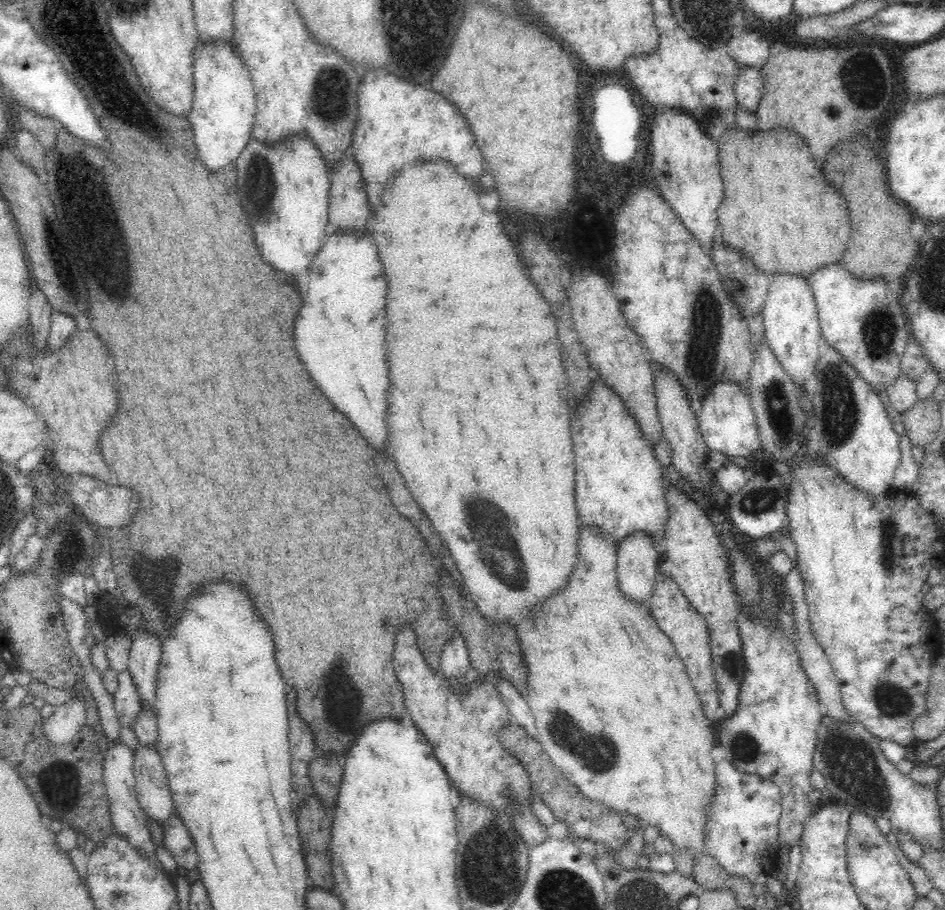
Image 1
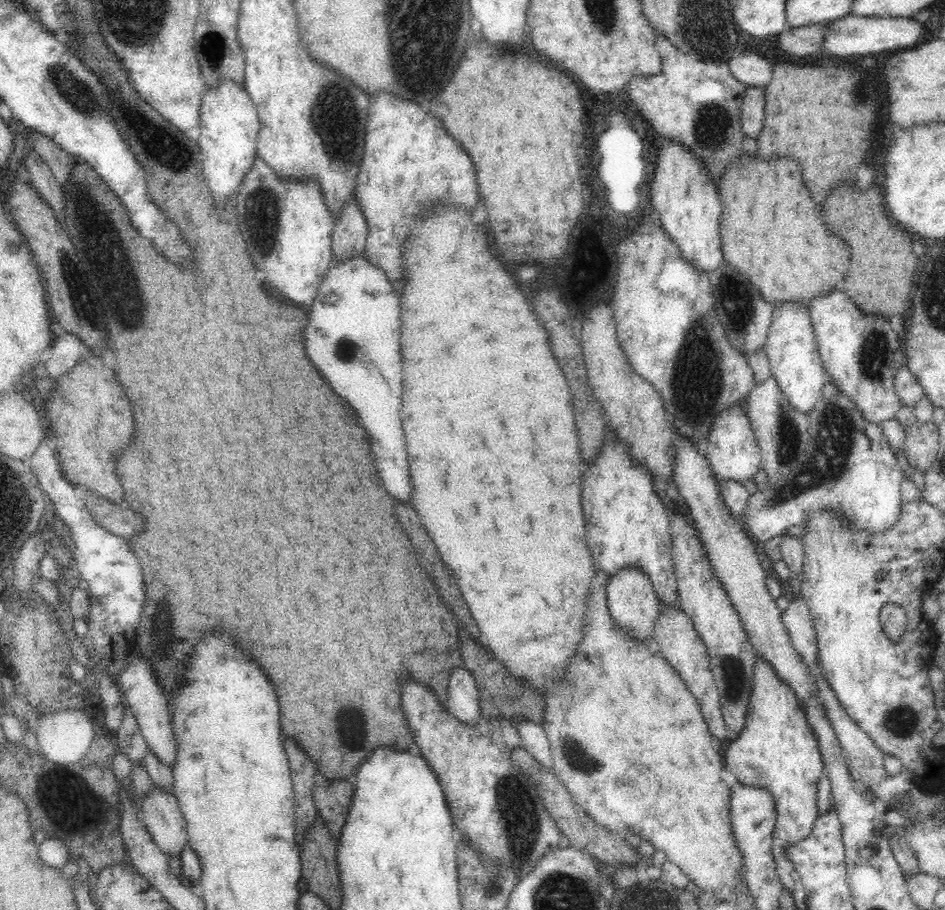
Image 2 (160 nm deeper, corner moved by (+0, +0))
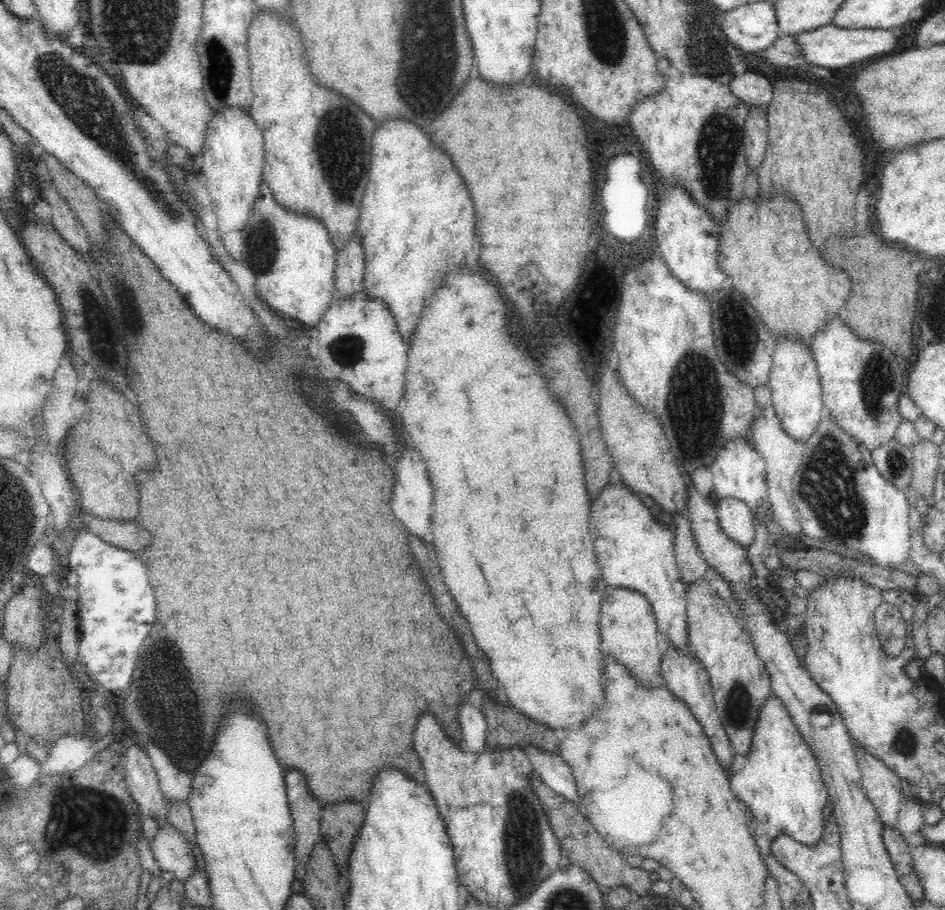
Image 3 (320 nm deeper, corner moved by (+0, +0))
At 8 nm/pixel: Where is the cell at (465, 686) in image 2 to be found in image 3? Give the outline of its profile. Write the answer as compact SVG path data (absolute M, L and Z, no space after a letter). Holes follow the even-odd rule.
M471 703L460 704L458 718L461 726L461 749L469 754L484 754L486 752L487 722L483 711L475 708Z

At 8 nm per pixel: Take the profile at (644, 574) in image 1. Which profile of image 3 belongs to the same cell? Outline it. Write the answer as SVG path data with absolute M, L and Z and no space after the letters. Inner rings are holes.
M607 587L600 609L600 628L604 640L604 652L608 652L616 662L630 670L634 678L640 680L648 690L661 683L662 652L658 648L658 628L652 605L644 595L624 588Z

